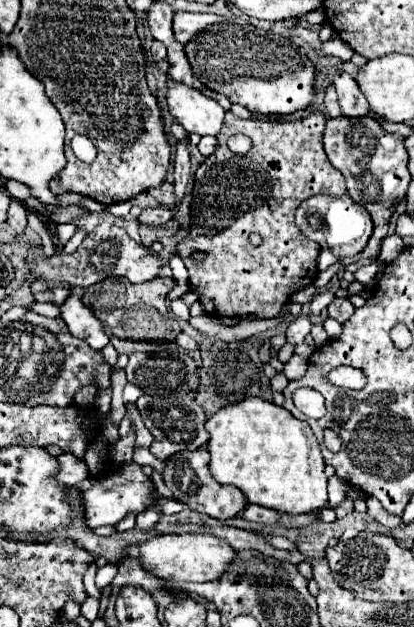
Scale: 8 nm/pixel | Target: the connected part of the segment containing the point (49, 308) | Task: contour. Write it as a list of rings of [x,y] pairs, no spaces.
[[[33,303],[29,309],[43,317],[59,317],[59,307],[53,303]]]

